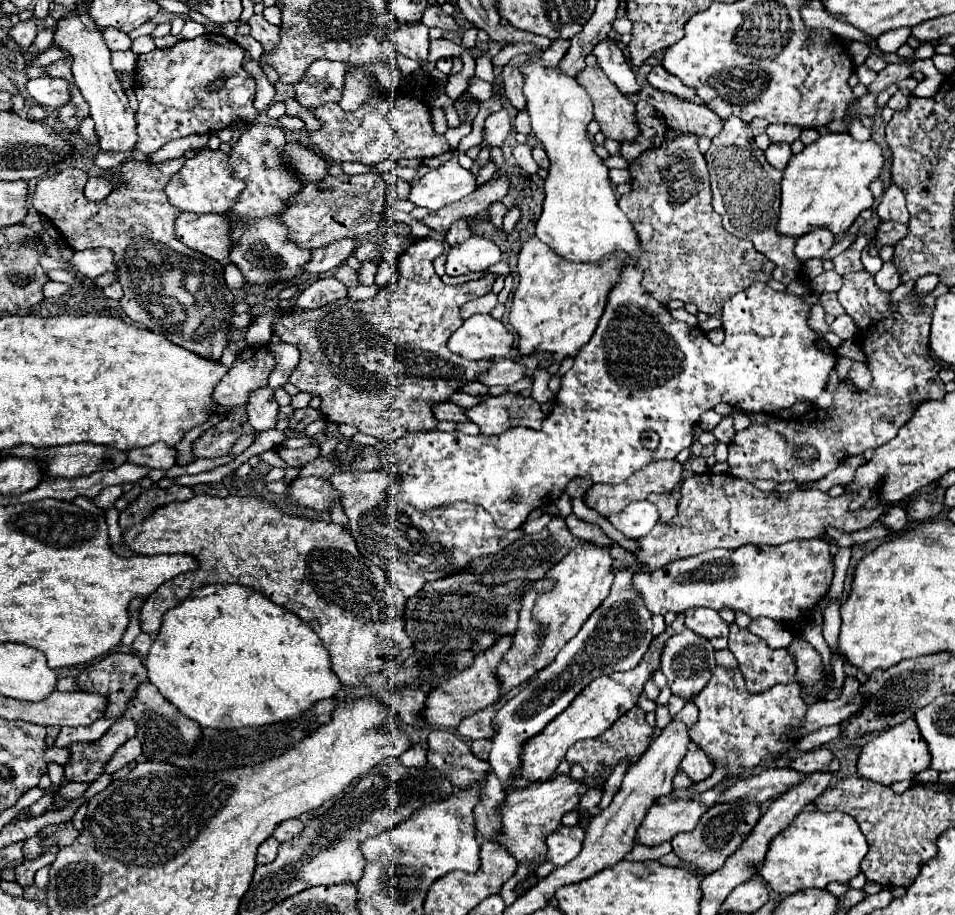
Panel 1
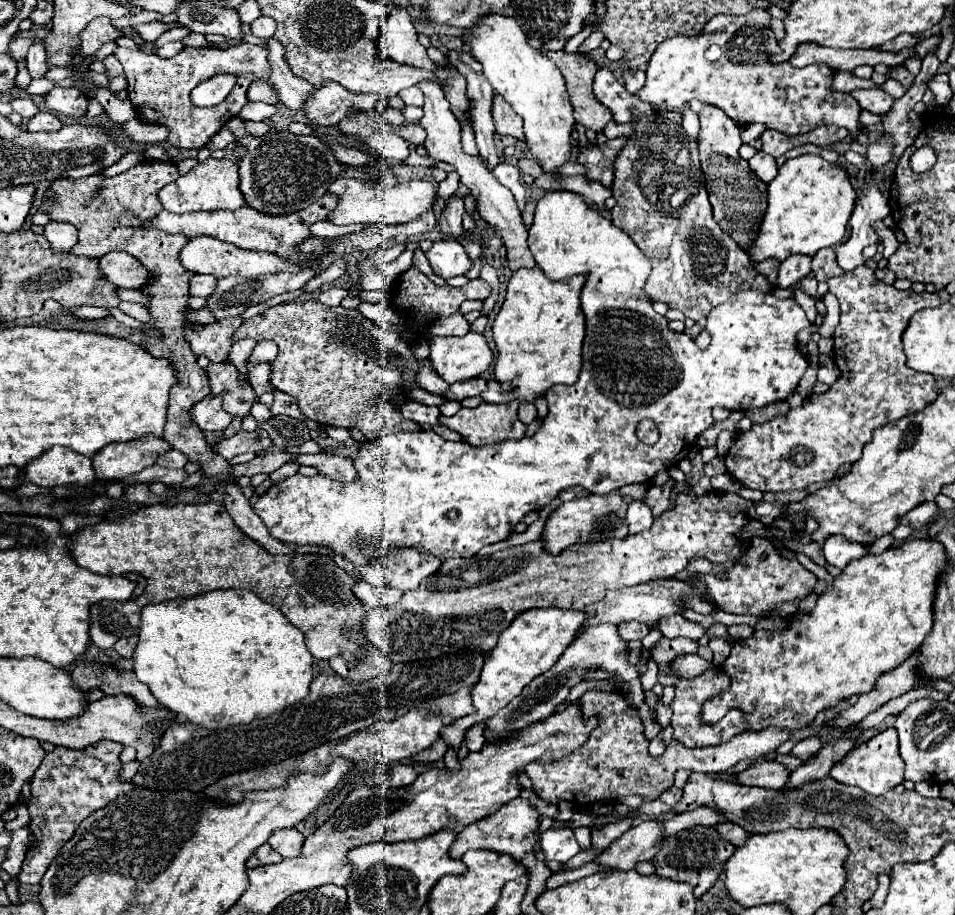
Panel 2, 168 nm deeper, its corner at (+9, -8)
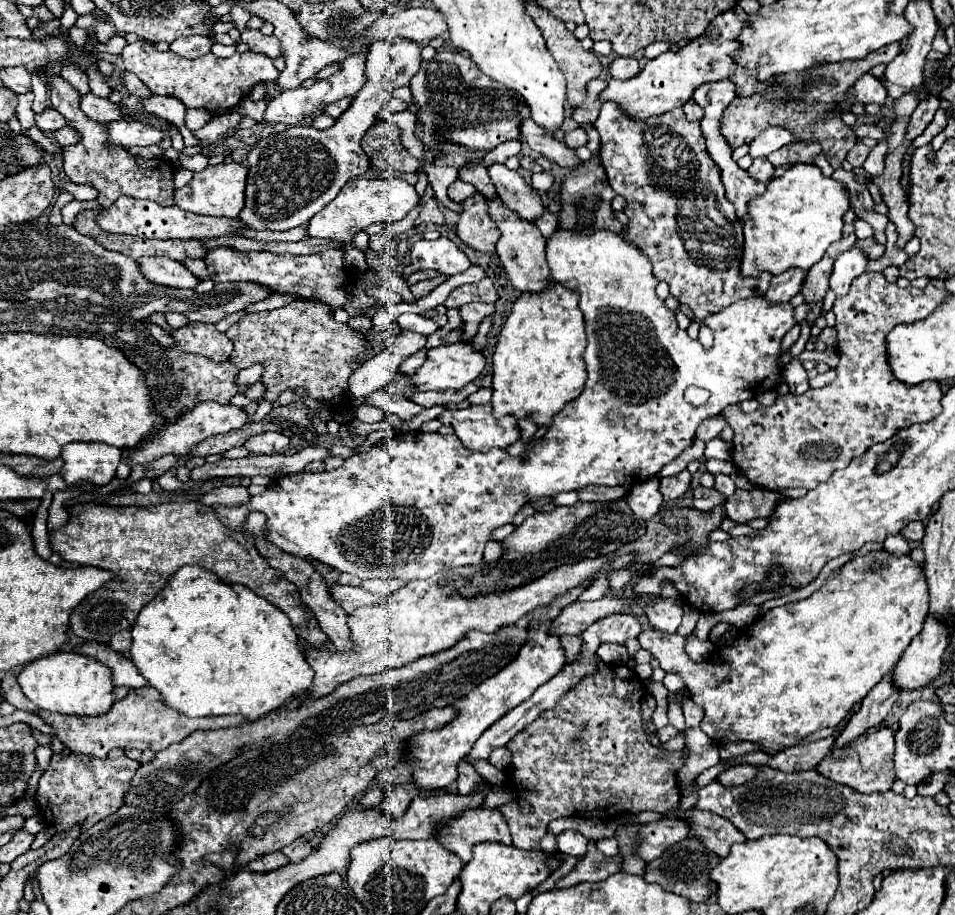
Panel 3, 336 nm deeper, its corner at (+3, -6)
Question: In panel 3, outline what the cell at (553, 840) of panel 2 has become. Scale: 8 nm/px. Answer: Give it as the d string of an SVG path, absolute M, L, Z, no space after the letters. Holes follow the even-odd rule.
M566 830L566 832L558 834L556 842L558 842L558 850L568 856L584 856L586 854L588 840L576 830Z

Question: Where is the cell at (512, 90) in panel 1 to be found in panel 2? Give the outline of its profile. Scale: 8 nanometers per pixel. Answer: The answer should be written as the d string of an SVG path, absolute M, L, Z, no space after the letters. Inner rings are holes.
M498 92L494 94L492 116L494 116L494 122L496 122L496 132L498 134L510 134L510 136L516 136L516 138L524 140L522 118L510 108L510 104L506 100L502 100L502 96Z

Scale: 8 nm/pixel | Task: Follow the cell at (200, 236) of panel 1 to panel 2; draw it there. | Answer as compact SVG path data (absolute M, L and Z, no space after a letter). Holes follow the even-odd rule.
M194 236L186 242L186 246L180 250L182 266L196 274L212 274L216 278L224 276L260 276L260 274L274 274L280 270L298 270L304 266L316 266L318 260L308 264L294 264L288 260L282 260L278 256L270 256L268 252L254 252L254 250L240 250L228 242L222 242L212 236Z

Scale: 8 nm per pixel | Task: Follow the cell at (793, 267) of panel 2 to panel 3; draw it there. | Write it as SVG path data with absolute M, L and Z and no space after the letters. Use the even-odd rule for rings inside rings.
M788 270L788 274L774 276L766 294L764 294L764 300L768 300L770 304L790 302L800 292L804 276L806 274L800 274L800 270Z

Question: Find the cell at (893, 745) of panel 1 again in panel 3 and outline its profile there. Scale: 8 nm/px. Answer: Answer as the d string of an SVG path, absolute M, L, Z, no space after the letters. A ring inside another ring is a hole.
M880 728L874 732L866 732L858 736L850 746L832 750L818 766L816 770L844 786L854 788L860 794L872 794L872 792L886 792L890 790L894 778L892 778L892 754L894 754L894 732L888 728Z

